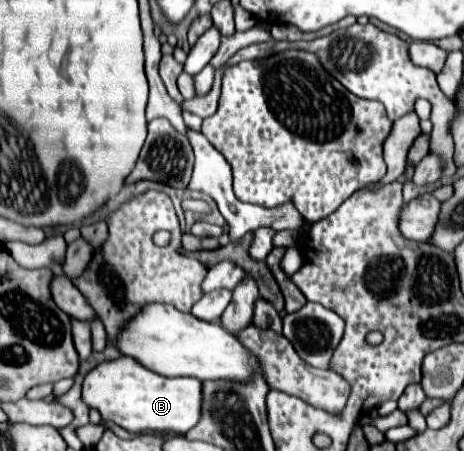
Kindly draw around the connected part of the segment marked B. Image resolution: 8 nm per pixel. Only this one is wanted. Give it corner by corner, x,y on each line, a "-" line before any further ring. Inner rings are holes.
119,357
115,361
107,361
97,365
93,371
87,373
83,381
83,401
89,407
99,409
103,421
113,421
119,427
127,429
129,433
141,431
173,431
185,435
201,421
201,391
203,383
193,377
163,377
147,367
143,367
137,359

